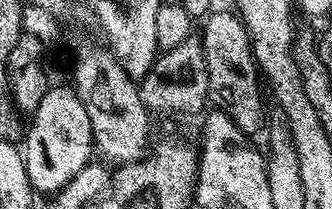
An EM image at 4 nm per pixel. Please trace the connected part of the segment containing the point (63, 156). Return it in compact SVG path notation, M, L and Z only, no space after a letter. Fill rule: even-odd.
M49 86L36 111L31 112L32 124L27 124L22 139L24 168L33 192L54 193L90 162L94 155L90 117L71 86Z

